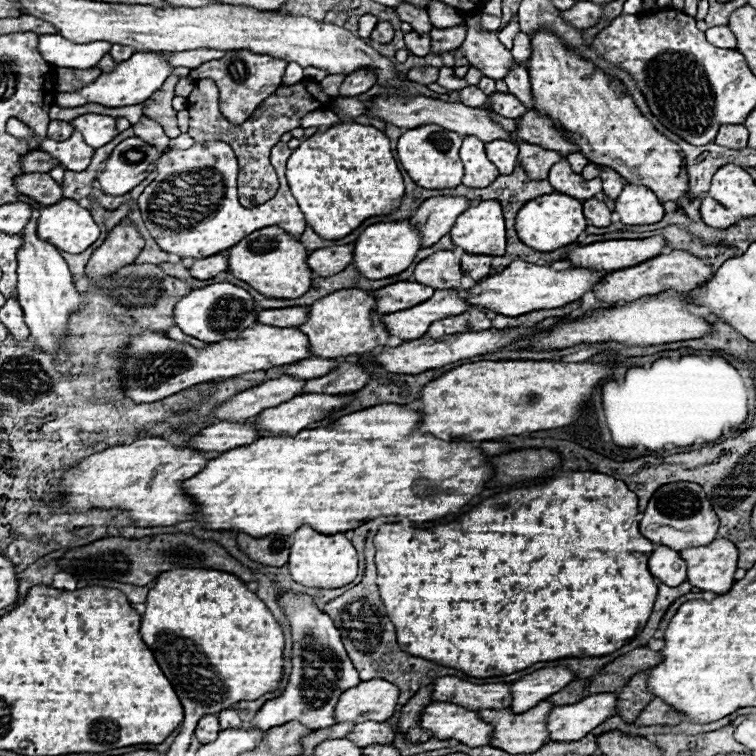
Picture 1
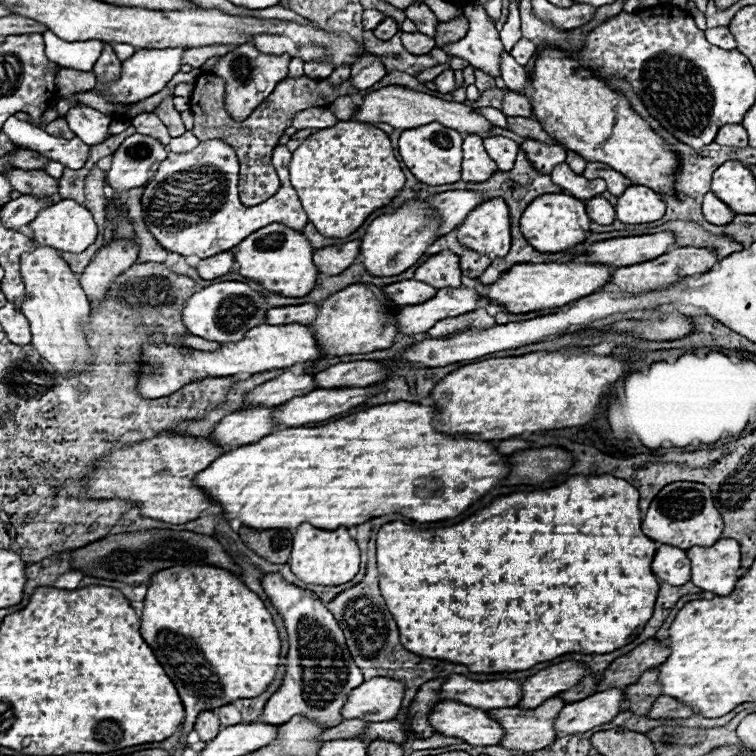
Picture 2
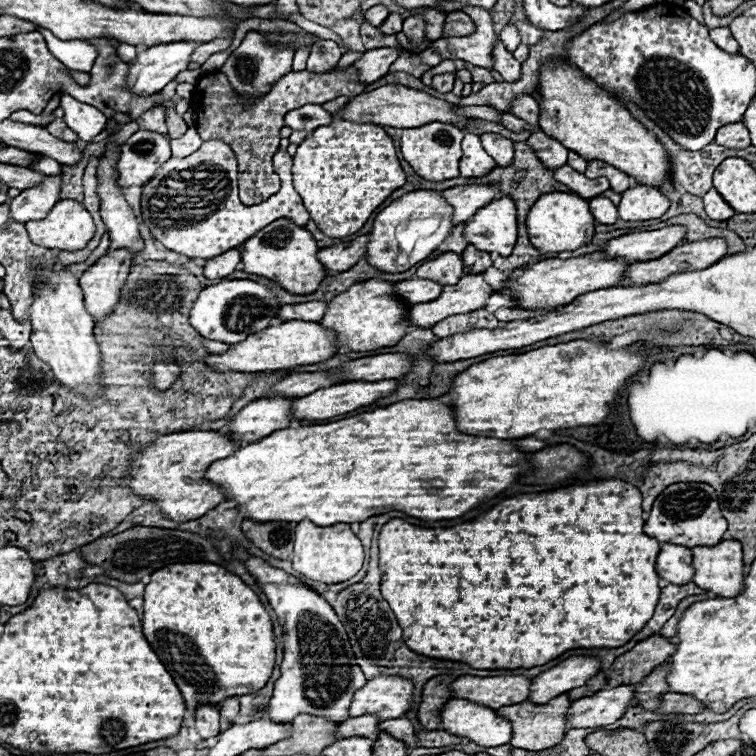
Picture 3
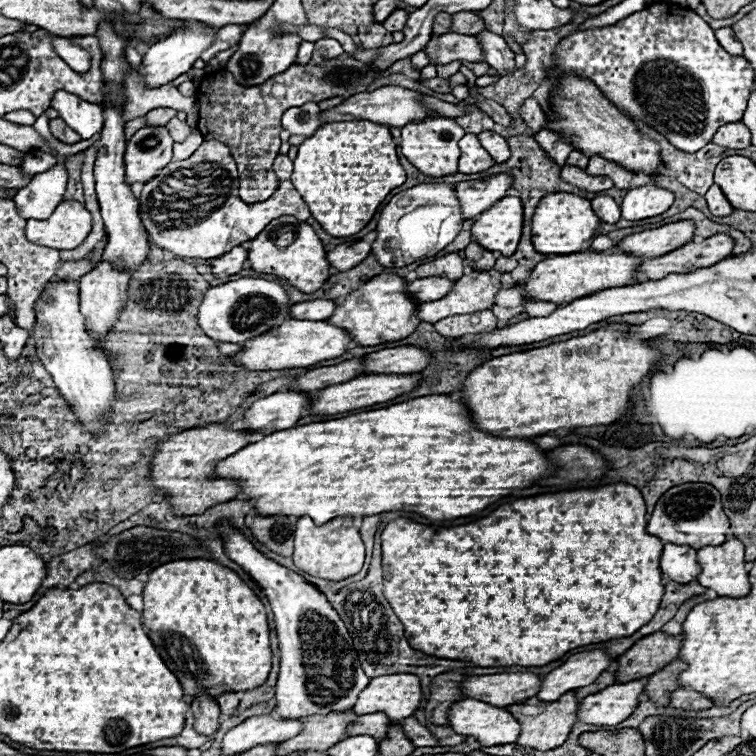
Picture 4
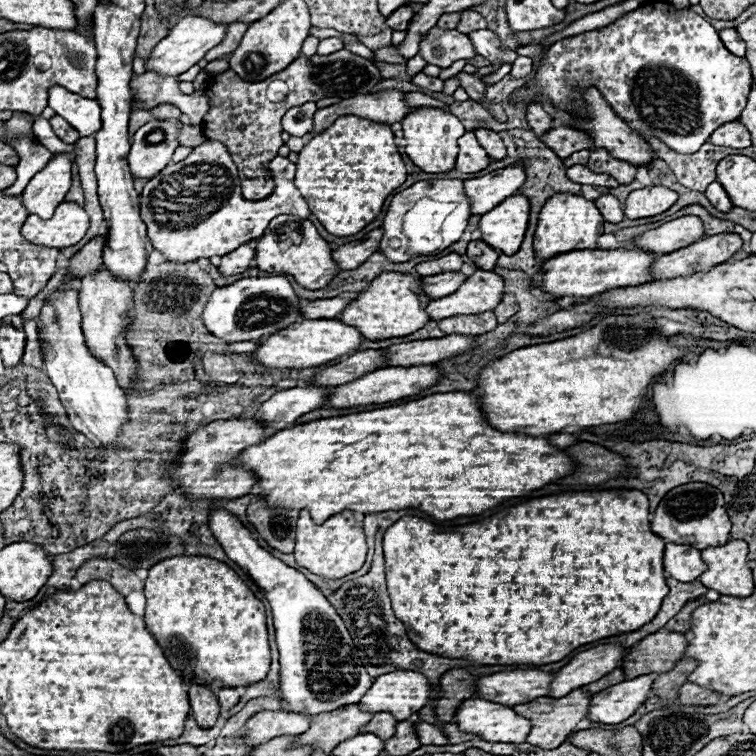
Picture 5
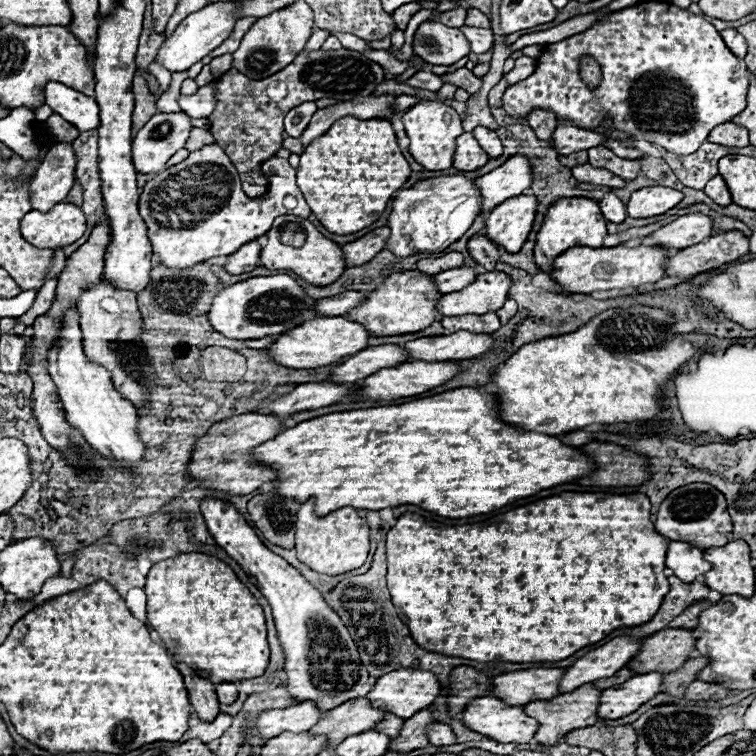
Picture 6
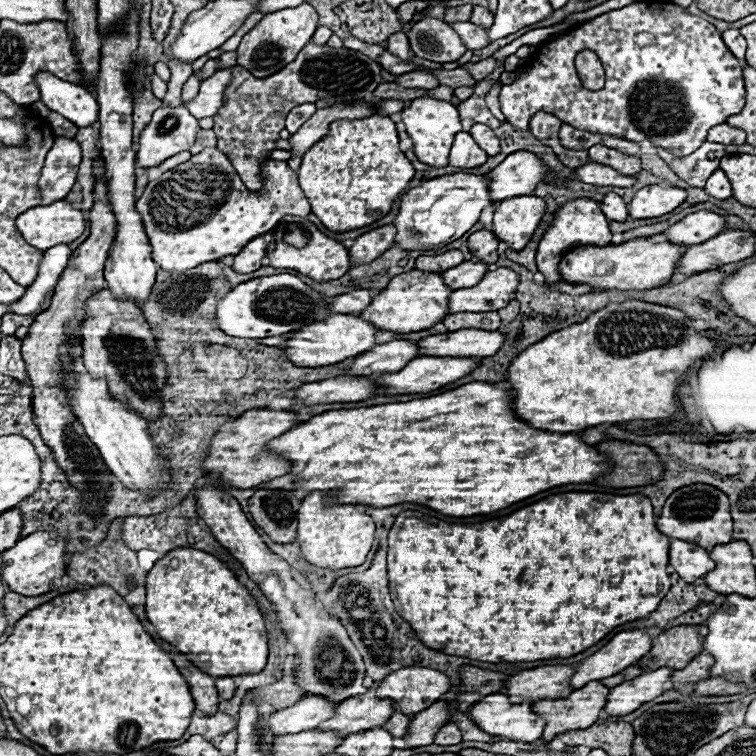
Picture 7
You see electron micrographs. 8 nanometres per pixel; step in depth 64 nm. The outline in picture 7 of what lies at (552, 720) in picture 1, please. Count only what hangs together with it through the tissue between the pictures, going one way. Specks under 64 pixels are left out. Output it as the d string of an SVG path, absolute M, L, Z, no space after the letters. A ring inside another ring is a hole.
M668 666L650 670L650 672L644 672L632 680L612 688L604 710L610 716L624 716L624 714L634 712L644 702L650 702L672 688L672 684L670 684L672 672L674 672L674 668L668 668Z

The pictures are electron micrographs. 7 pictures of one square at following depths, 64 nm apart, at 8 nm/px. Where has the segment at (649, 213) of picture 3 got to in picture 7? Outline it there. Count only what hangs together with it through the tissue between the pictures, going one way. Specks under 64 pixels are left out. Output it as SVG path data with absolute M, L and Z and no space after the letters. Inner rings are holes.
M644 186L636 192L630 202L630 216L632 218L658 218L674 208L678 208L686 200L686 190L676 186Z

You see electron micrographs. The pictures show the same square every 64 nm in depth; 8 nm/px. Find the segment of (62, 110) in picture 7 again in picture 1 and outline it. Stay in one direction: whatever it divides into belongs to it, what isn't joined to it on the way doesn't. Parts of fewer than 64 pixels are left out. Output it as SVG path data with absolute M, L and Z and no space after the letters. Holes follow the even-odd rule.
M92 112L80 114L70 124L84 136L86 144L92 148L100 148L118 136L116 118L104 114L92 114Z

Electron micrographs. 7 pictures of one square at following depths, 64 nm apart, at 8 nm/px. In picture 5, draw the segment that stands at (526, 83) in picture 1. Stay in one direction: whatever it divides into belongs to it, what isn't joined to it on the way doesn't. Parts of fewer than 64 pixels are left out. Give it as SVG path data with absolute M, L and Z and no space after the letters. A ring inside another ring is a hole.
M474 30L468 32L472 44L474 44L474 52L488 58L490 62L514 62L518 58L513 50L500 50L500 40L492 30Z

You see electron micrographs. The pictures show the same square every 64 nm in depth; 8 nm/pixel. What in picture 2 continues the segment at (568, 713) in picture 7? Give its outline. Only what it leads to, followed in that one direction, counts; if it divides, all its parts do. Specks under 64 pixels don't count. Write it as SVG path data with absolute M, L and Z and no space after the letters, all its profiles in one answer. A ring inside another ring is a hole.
M550 698L538 708L498 708L488 714L506 730L500 746L534 752L536 748L546 748L556 740L554 722L564 704L562 698Z

